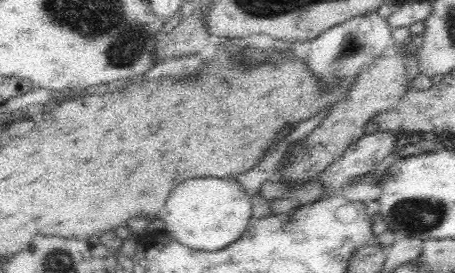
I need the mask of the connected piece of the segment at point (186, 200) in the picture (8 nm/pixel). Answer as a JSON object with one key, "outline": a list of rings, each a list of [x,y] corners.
{"outline":[[[191,178],[177,184],[157,214],[177,242],[195,250],[215,251],[233,244],[244,232],[251,214],[250,197],[232,178]]]}

